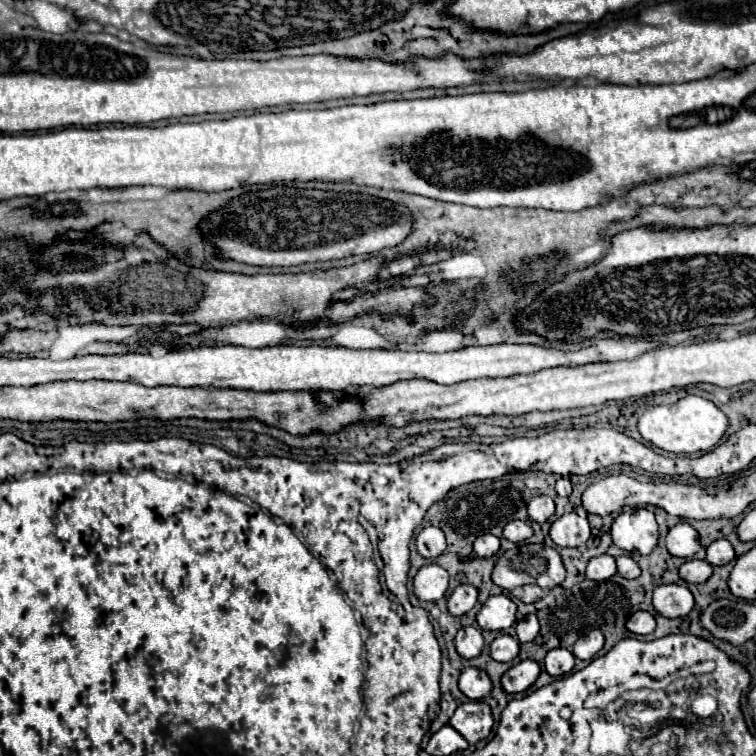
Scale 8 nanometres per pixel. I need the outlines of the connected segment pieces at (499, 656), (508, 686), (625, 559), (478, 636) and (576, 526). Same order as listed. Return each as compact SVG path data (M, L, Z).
M500 634L490 644L490 656L498 662L512 662L518 656L518 648L520 644L516 638L512 638L510 634Z
M524 660L524 662L518 662L514 664L504 676L502 676L502 688L510 694L516 694L516 692L524 692L528 690L536 678L540 674L540 666L538 662L534 660Z
M618 556L616 564L618 564L618 574L620 576L624 576L624 578L636 578L636 576L640 576L640 568L632 560L632 556Z
M472 626L460 628L456 638L454 638L454 646L462 658L466 658L466 660L476 658L484 646L482 632L478 628L472 628Z
M576 512L560 516L550 526L550 538L554 544L562 548L578 548L584 546L590 538L590 524L586 518L578 516Z

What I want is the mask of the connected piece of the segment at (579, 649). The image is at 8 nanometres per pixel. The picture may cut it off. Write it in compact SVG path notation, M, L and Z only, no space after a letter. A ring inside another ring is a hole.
M592 630L584 638L578 638L572 652L580 660L592 660L602 646L604 646L604 636L600 634L600 630Z

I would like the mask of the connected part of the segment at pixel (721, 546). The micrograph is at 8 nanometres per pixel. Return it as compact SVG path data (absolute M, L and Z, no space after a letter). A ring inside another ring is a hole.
M720 538L720 540L714 540L708 548L706 548L706 560L712 564L712 566L722 566L722 564L728 564L730 560L734 560L734 548L732 544L726 540L726 538Z

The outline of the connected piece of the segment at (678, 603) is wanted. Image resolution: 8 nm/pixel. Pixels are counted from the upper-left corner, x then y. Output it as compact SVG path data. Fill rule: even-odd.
M664 584L654 590L652 604L666 618L680 618L694 608L694 596L686 586Z

